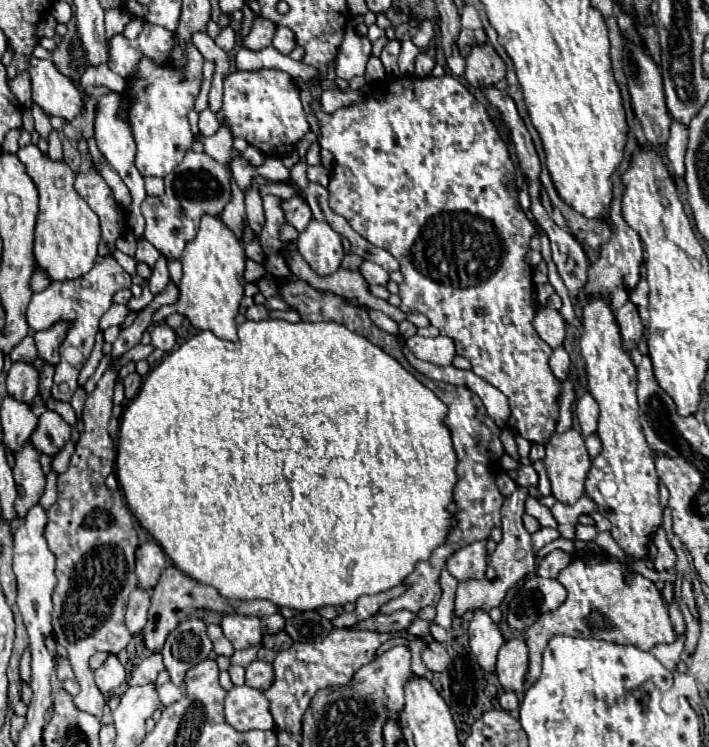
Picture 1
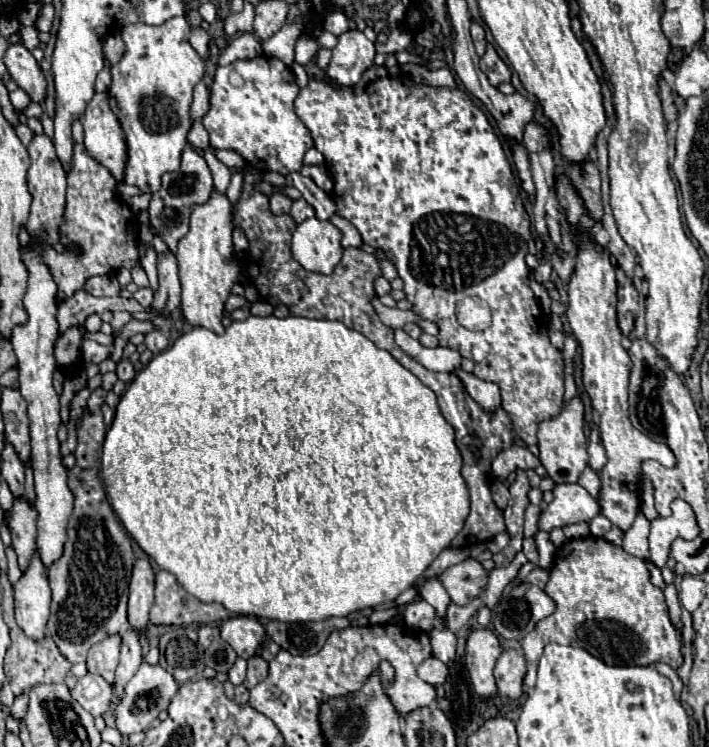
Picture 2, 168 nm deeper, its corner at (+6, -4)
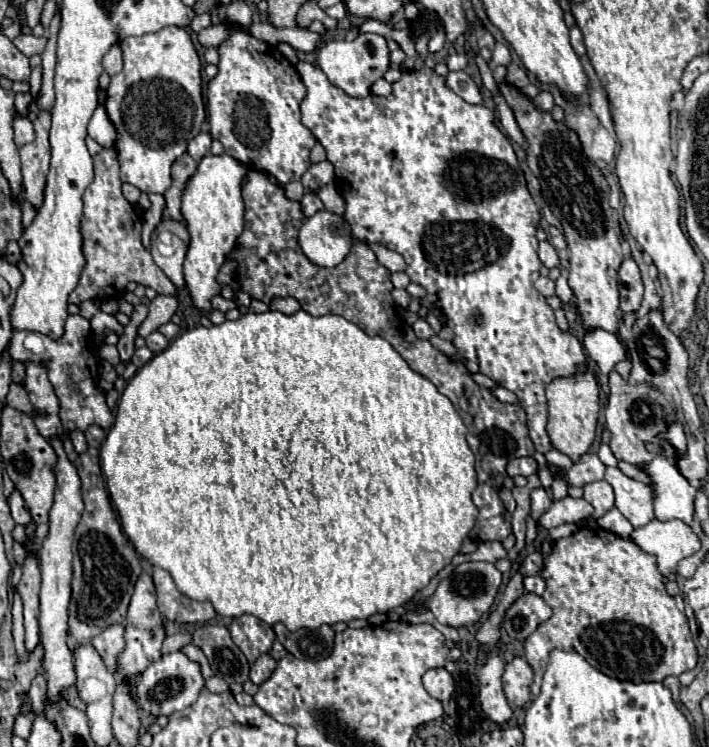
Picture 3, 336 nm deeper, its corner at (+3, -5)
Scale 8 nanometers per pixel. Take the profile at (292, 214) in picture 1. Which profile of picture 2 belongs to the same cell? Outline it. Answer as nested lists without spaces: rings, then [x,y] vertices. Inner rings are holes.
[[[296,199],[294,203],[292,203],[292,209],[290,209],[290,215],[294,217],[294,221],[296,223],[302,223],[304,219],[308,219],[308,217],[314,217],[314,209],[304,201],[304,199]]]

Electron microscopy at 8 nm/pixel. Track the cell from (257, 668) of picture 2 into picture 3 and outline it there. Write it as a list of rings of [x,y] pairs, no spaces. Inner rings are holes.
[[[261,654],[261,658],[257,658],[257,662],[251,666],[251,674],[249,674],[251,682],[259,686],[273,674],[275,666],[277,666],[277,662],[269,654]]]

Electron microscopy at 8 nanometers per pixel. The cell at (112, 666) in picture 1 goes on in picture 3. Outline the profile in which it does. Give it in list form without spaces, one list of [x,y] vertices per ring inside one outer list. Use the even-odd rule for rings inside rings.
[[[109,626],[107,630],[103,630],[97,638],[93,638],[93,648],[99,652],[99,656],[103,658],[105,666],[109,672],[117,672],[117,660],[119,654],[125,650],[125,638],[123,638],[123,626]]]

